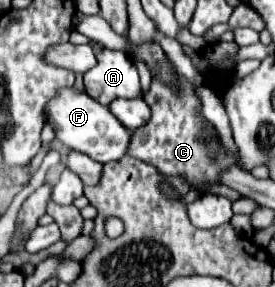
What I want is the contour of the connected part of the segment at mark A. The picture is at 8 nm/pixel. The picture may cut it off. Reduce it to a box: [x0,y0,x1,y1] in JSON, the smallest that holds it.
[85,50,141,106]

